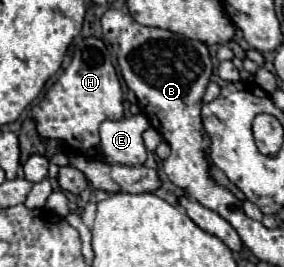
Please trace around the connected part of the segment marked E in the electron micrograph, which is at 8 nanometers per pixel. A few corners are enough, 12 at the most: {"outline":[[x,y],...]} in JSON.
{"outline":[[145,114],[101,124],[109,164],[143,166]]}

